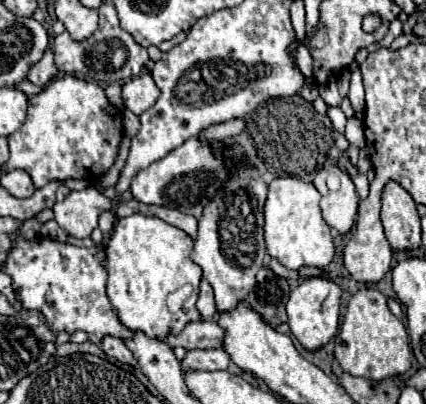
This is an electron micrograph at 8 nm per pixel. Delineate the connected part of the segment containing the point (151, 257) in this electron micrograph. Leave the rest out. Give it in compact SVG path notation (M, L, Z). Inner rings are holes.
M131 214L117 220L107 242L107 296L123 326L139 330L149 338L163 338L169 332L181 332L187 322L201 318L196 308L201 268L191 262L191 248L191 236L161 218ZM186 284L193 288L191 296L176 313L170 312L165 298Z

